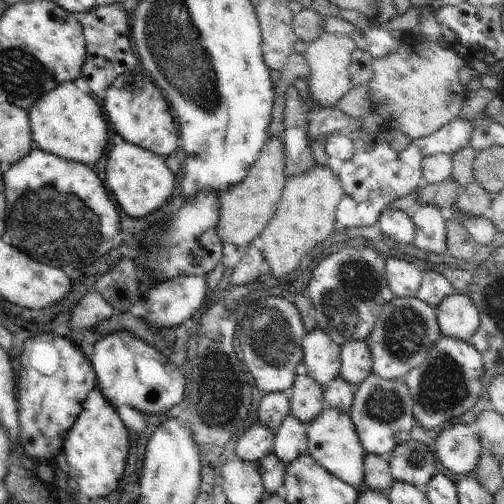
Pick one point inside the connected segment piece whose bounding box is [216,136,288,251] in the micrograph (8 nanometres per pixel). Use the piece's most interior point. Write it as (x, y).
(246, 209)

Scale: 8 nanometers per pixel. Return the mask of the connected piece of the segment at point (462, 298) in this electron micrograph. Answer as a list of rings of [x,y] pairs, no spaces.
[[[455,291],[438,304],[437,321],[442,337],[467,341],[478,330],[478,310],[466,294]]]

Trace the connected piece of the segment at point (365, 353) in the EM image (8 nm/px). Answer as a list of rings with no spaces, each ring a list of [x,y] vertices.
[[[346,340],[341,345],[339,357],[339,375],[352,386],[362,384],[362,380],[366,380],[373,367],[373,356],[366,340]]]

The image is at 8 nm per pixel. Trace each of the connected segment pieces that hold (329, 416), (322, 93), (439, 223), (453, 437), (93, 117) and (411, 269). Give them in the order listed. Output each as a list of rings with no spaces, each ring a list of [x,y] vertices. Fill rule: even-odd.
[[[326,407],[310,424],[307,433],[307,454],[336,478],[359,488],[365,478],[364,447],[360,442],[356,427],[348,412],[340,412],[338,408]]]
[[[323,32],[322,36],[318,36],[314,42],[308,44],[303,57],[310,67],[311,75],[307,81],[310,87],[310,98],[314,100],[314,104],[336,107],[340,98],[352,88],[349,71],[352,50],[354,50],[354,40],[350,36],[340,36],[330,32]]]
[[[420,204],[411,219],[416,228],[413,240],[416,248],[432,254],[448,254],[447,220],[440,209],[432,204]]]
[[[467,424],[450,425],[438,435],[434,451],[437,460],[454,474],[472,475],[483,448],[473,427]]]
[[[64,82],[40,96],[27,110],[34,146],[49,154],[94,167],[107,154],[108,124],[100,110],[100,99],[85,94],[74,82]]]
[[[398,258],[386,259],[386,278],[395,297],[416,296],[422,284],[422,270]]]

